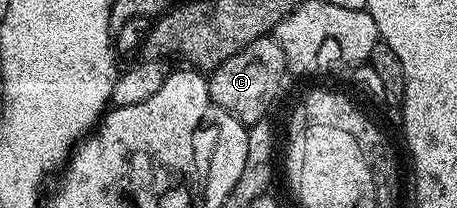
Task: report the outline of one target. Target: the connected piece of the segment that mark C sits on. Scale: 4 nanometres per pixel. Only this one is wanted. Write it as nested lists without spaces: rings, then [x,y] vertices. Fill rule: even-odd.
[[[259,42],[249,47],[246,54],[237,55],[235,59],[227,57],[223,65],[219,65],[208,76],[209,96],[227,113],[231,113],[241,123],[252,125],[260,123],[266,118],[265,114],[270,113],[273,107],[270,102],[270,95],[273,95],[274,87],[277,87],[277,78],[281,74],[282,52],[277,50],[273,43]]]

